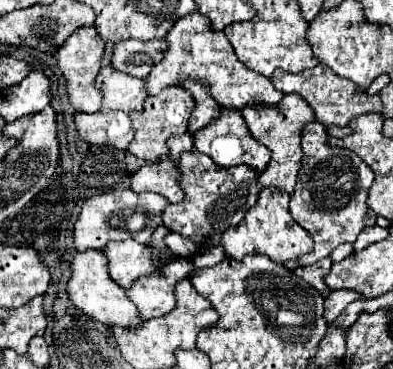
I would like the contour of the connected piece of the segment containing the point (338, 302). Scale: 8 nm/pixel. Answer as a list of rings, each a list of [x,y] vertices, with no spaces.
[[[330,291],[330,295],[324,301],[324,319],[326,319],[326,323],[332,323],[340,315],[340,311],[356,299],[362,299],[362,297],[354,295],[354,291]]]

